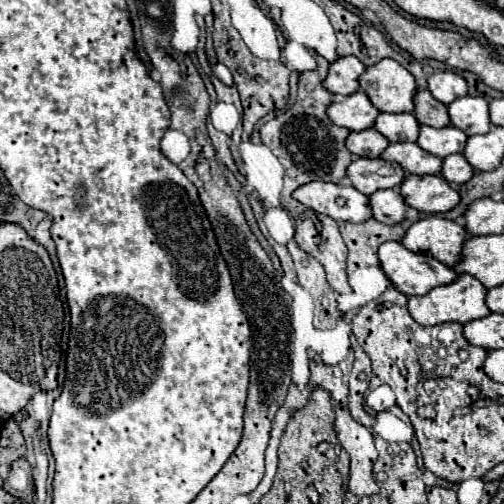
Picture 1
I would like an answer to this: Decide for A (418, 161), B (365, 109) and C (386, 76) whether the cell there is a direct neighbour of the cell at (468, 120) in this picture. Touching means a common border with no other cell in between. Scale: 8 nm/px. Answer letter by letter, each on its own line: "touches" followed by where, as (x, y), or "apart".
A: apart
B: apart
C: apart

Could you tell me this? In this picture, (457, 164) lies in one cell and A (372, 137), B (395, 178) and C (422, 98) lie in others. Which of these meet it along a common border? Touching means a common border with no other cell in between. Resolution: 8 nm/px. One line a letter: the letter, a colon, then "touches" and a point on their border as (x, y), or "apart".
A: apart
B: apart
C: apart

